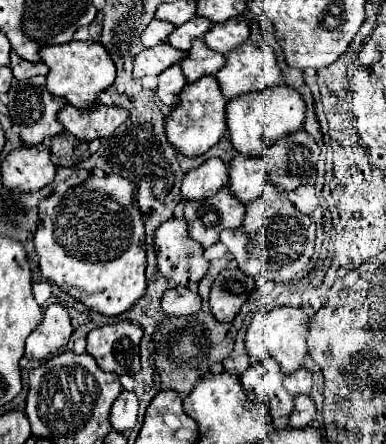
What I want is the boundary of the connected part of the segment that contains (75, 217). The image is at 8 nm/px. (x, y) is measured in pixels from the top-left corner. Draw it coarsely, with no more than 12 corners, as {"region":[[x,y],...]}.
{"region":[[133,181],[41,201],[43,279],[121,315],[145,293]]}

